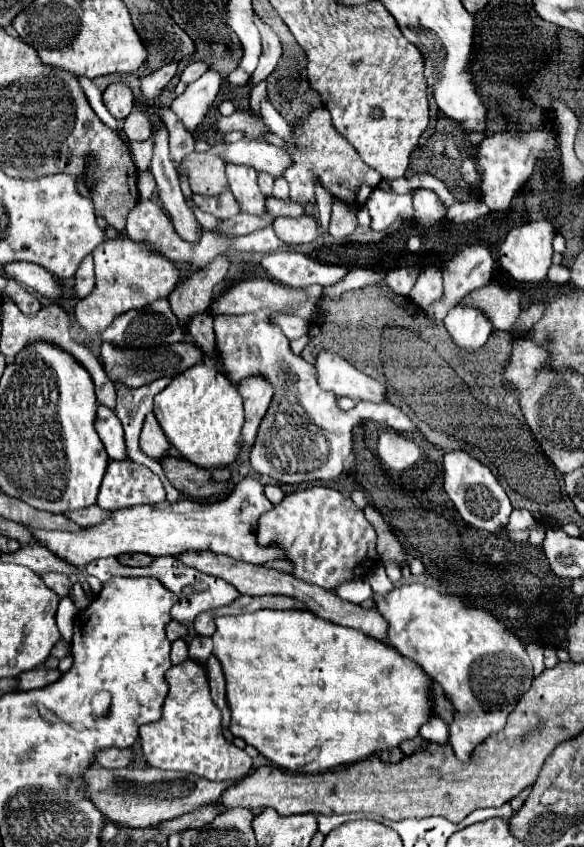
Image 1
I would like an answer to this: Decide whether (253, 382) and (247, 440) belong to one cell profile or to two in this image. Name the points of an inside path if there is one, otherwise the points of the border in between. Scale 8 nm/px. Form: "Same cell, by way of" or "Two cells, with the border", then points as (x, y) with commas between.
Same cell, by way of (249, 433)

